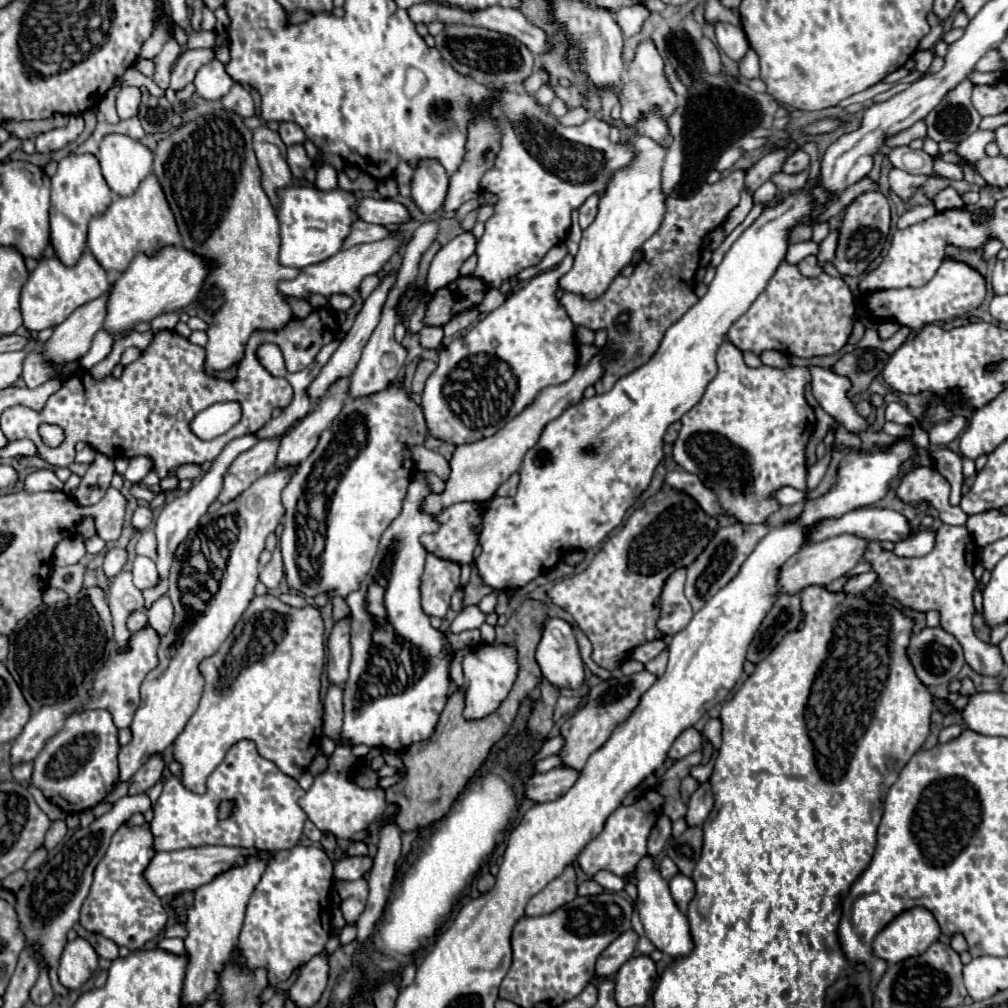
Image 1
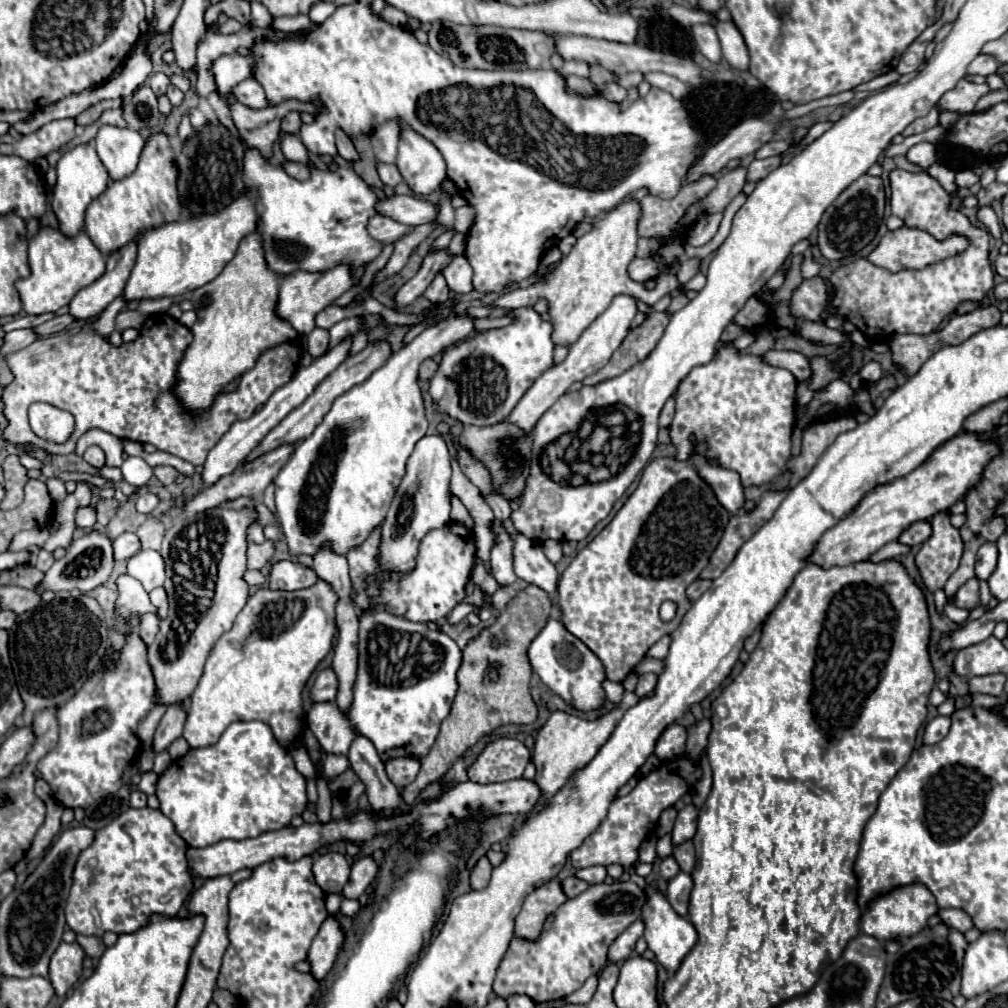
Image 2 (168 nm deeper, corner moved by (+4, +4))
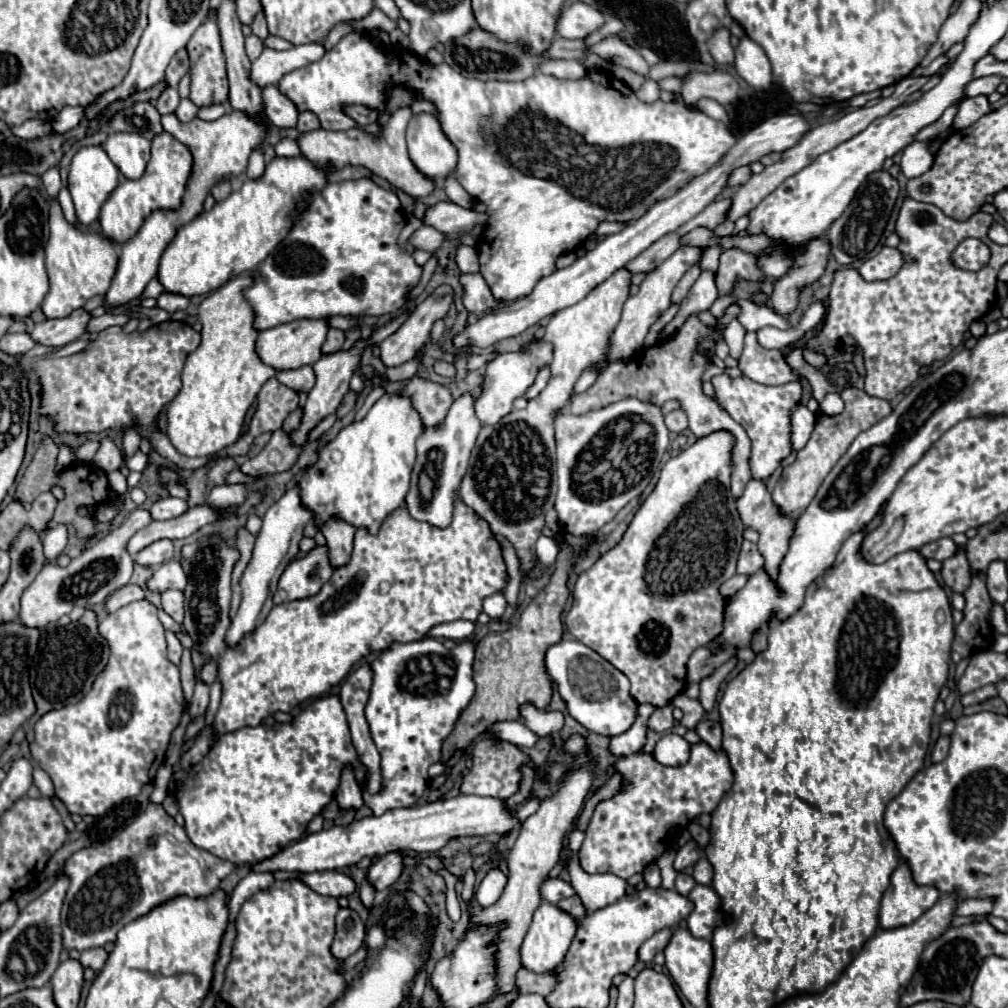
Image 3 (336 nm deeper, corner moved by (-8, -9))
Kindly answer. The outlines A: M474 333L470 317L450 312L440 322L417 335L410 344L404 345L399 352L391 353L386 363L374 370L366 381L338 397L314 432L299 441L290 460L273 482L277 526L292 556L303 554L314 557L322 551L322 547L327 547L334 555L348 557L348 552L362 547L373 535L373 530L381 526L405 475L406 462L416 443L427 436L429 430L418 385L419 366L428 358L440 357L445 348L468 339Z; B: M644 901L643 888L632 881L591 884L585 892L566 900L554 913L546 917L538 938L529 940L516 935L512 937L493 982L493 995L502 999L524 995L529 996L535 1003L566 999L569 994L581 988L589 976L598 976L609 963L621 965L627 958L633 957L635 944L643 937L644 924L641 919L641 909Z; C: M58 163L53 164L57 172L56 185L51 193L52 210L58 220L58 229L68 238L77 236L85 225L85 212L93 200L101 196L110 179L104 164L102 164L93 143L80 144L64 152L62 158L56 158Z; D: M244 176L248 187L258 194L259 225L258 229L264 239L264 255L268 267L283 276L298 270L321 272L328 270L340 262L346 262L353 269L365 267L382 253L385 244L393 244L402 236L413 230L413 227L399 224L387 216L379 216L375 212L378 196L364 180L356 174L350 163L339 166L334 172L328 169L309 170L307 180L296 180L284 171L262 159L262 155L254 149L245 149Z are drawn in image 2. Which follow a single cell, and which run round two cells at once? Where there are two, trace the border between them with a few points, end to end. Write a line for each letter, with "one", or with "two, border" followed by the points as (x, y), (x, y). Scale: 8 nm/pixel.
A: one
B: two, border (640, 919), (636, 919), (607, 948), (606, 959), (608, 963)
C: one
D: two, border (376, 213), (367, 220), (366, 231), (383, 244)

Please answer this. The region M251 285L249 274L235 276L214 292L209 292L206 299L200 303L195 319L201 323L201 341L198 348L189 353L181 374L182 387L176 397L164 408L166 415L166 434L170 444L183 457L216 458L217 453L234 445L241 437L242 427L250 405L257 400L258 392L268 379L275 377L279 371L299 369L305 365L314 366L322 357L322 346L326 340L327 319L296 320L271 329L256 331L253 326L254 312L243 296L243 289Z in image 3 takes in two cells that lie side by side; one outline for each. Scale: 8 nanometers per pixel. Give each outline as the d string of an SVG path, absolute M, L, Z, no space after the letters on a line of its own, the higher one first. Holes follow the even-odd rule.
M249 274L235 276L214 292L209 292L206 299L200 303L195 319L201 323L201 341L198 348L189 353L181 374L182 387L176 397L164 408L166 415L166 434L170 444L180 452L183 457L190 458L216 458L217 453L234 445L241 437L242 427L250 405L257 400L258 392L268 379L277 375L274 369L264 365L255 351L255 342L258 332L254 329L254 312L243 296L243 289L251 285Z
M327 319L296 320L283 325L276 325L271 329L258 332L255 342L256 355L264 365L268 365L278 374L279 371L299 369L305 365L314 366L322 357L322 346L326 340Z

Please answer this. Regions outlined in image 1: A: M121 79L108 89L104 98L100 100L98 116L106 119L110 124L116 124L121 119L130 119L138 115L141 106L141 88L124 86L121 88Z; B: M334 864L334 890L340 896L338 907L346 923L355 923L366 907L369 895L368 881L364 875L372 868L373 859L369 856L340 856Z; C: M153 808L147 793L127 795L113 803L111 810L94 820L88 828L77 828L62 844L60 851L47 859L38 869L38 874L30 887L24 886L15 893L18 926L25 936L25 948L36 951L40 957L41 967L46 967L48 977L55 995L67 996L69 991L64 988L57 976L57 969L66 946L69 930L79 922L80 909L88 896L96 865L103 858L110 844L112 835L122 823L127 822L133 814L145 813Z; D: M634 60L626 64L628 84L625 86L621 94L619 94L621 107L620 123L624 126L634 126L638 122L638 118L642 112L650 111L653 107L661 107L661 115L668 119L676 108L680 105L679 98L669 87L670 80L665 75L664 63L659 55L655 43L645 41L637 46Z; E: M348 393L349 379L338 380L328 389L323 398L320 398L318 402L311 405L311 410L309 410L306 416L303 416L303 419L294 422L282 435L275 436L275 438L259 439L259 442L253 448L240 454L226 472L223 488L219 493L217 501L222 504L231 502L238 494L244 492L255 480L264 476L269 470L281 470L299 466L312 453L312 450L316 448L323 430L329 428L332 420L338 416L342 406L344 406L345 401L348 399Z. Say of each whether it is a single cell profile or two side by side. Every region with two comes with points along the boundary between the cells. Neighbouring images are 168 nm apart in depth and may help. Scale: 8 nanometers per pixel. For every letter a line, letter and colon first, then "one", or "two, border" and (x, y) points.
A: two, border (121, 88), (116, 93), (116, 113), (121, 118)
B: two, border (362, 878), (359, 877), (351, 881), (337, 881), (334, 884)
C: one
D: one
E: two, border (297, 422), (280, 439), (273, 468)

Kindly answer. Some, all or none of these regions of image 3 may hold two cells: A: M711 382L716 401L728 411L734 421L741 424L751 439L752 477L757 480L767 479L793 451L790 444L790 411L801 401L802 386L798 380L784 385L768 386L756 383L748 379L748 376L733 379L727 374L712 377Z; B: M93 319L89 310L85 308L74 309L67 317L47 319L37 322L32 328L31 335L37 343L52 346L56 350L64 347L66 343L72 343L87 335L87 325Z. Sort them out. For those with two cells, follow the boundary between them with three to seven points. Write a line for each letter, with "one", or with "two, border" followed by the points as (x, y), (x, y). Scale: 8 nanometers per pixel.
A: one
B: one

